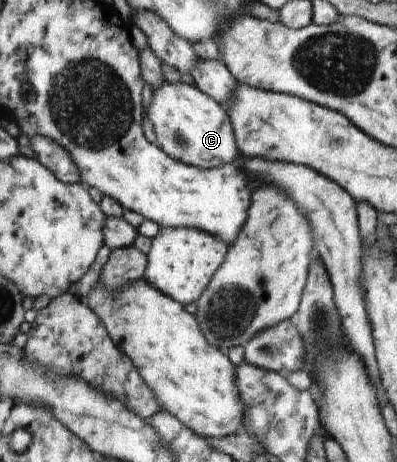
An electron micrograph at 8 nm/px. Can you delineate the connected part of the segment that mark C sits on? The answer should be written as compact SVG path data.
M163 81L154 88L145 117L151 120L158 147L176 161L211 169L235 160L239 156L231 119L223 104L198 89L181 81Z

